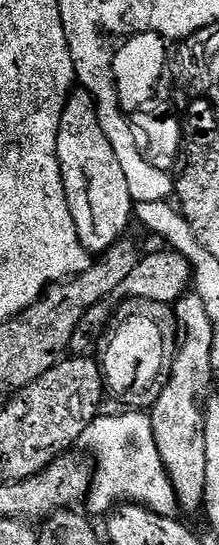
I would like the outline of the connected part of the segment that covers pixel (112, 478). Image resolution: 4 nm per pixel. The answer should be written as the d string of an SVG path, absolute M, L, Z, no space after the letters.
M145 410L121 411L125 412L118 416L96 416L80 439L80 447L85 447L84 451L95 458L93 482L87 497L88 511L109 514L122 502L132 502L141 504L160 516L173 516L173 507L176 509L179 503L159 454L153 417Z

